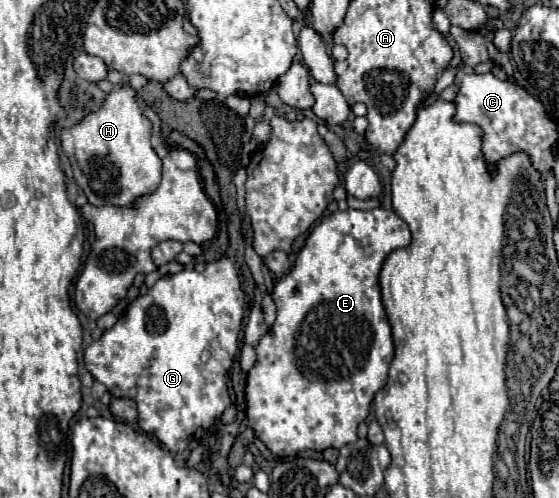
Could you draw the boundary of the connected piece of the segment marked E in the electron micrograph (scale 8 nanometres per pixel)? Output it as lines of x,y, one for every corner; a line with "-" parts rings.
337,210
311,230
293,270
275,284
271,296
277,306
277,318
255,348
257,360
247,372
245,384
245,412
249,428
277,458
295,458
303,450
341,448
357,440
357,426
369,416
371,400
387,382
387,370
393,360
391,326
379,292
379,270
391,250
409,242
409,226
391,210

